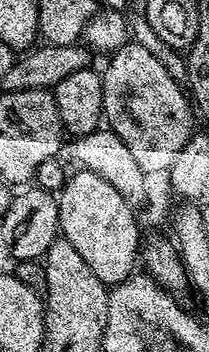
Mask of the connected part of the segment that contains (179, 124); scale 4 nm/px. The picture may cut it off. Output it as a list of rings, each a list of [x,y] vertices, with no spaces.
[[[128,42],[123,47],[117,49],[115,52],[110,53],[109,59],[111,60],[107,64],[107,69],[102,69],[101,75],[103,78],[103,114],[105,117],[105,124],[108,129],[114,131],[122,142],[125,142],[127,149],[134,155],[134,159],[141,166],[141,170],[147,174],[153,174],[153,172],[163,172],[163,174],[170,173],[173,162],[177,158],[177,154],[181,154],[181,150],[185,146],[185,142],[193,134],[193,127],[191,128],[191,112],[193,116],[193,104],[189,99],[188,93],[185,91],[184,85],[175,81],[175,76],[146,48],[143,44],[134,44],[134,42]]]

